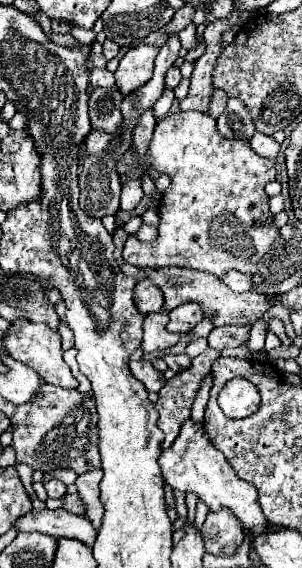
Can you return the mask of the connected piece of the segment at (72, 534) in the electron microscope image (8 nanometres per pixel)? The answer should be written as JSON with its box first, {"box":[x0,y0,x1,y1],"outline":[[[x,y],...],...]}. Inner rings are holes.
{"box":[16,509,98,547],"outline":[[[66,509],[30,511],[28,515],[24,515],[24,519],[20,519],[20,523],[16,523],[16,529],[38,531],[38,533],[66,537],[66,539],[78,539],[88,547],[94,545],[96,535],[98,535],[98,529],[90,523],[88,517],[68,513]]]}

